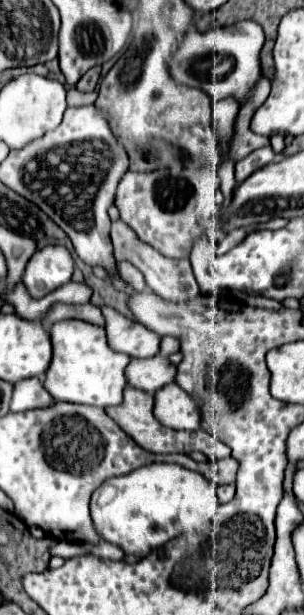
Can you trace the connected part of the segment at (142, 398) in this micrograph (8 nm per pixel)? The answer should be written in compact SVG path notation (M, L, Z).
M126 387L124 391L124 399L122 399L122 405L118 407L106 407L106 415L110 419L116 421L116 425L126 431L140 447L152 451L152 453L190 453L190 451L202 451L210 461L218 461L218 459L224 459L224 457L230 457L230 449L220 441L216 439L214 435L210 435L208 431L204 429L198 429L198 431L174 431L174 429L168 429L164 427L152 413L152 407L154 407L154 395L146 393L146 391L138 391L134 387Z

